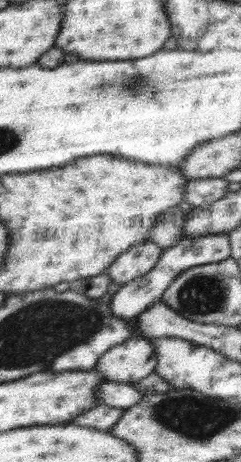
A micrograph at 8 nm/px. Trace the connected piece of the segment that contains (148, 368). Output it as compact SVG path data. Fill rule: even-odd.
M134 337L106 351L94 369L109 381L132 384L154 373L156 365L158 358L151 340Z

